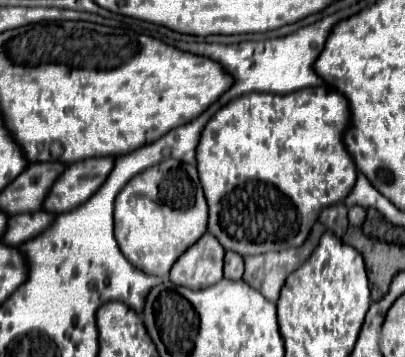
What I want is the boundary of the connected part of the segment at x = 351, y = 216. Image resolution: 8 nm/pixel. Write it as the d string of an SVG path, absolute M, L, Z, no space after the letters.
M352 206L352 208L348 208L348 220L350 220L352 226L362 226L364 218L366 218L366 210L364 210L362 206Z

